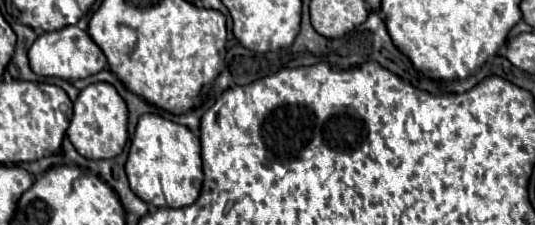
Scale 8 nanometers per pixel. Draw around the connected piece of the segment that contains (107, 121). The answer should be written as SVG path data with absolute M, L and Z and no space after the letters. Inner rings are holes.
M92 83L80 91L74 101L74 115L68 127L68 139L76 151L88 159L112 159L122 153L128 141L128 107L110 83Z

